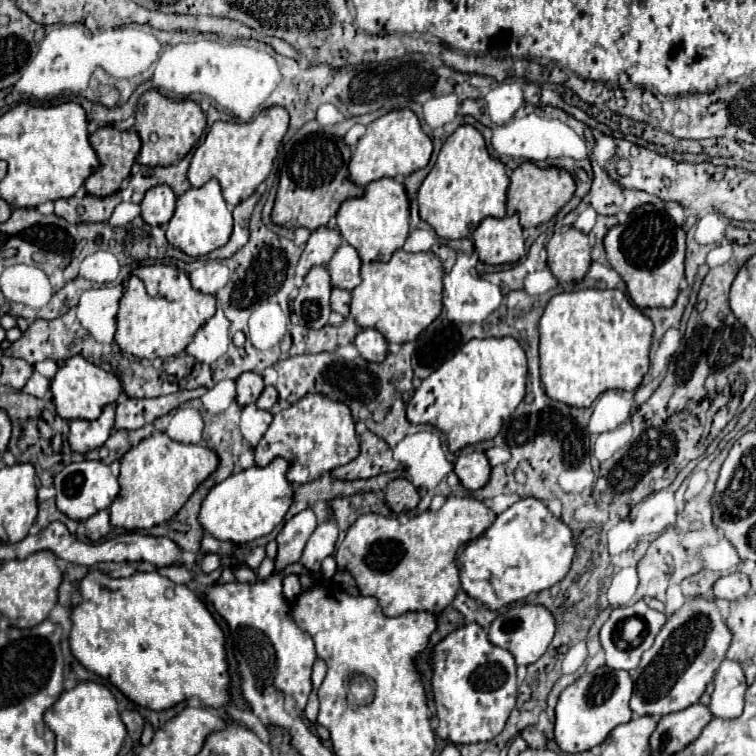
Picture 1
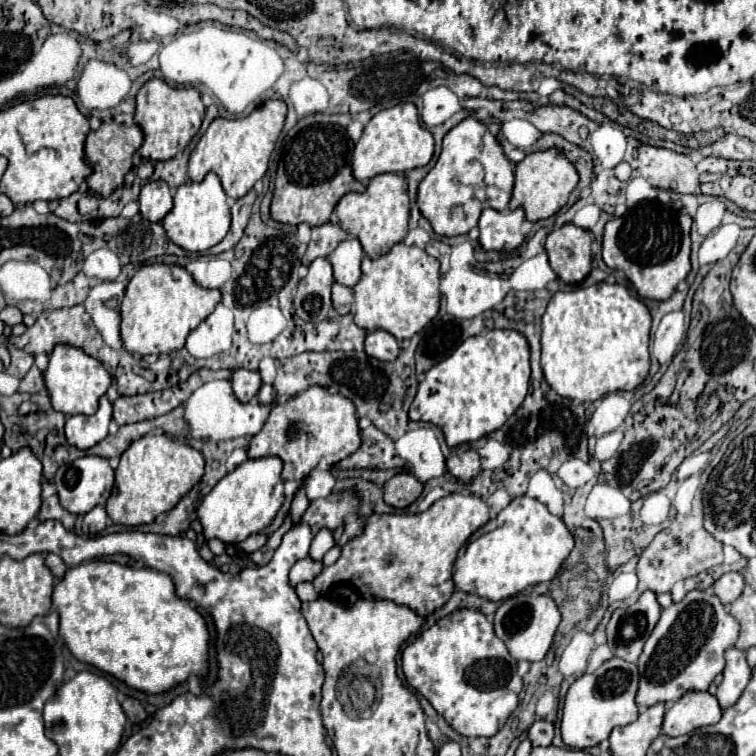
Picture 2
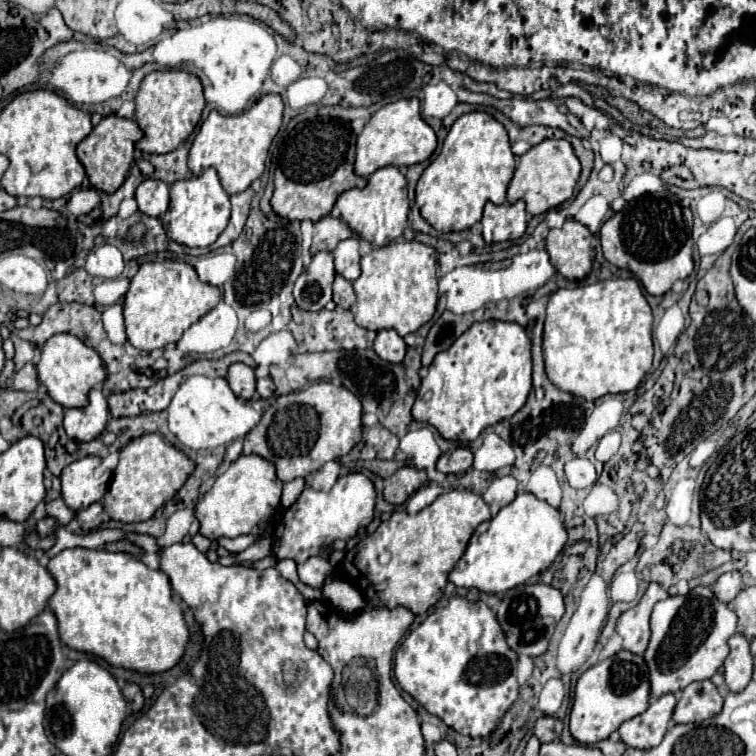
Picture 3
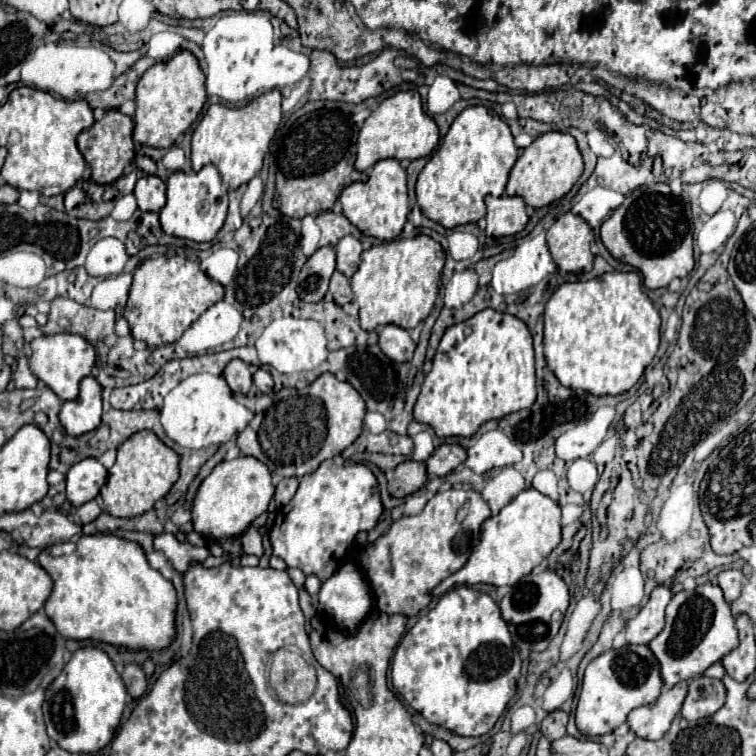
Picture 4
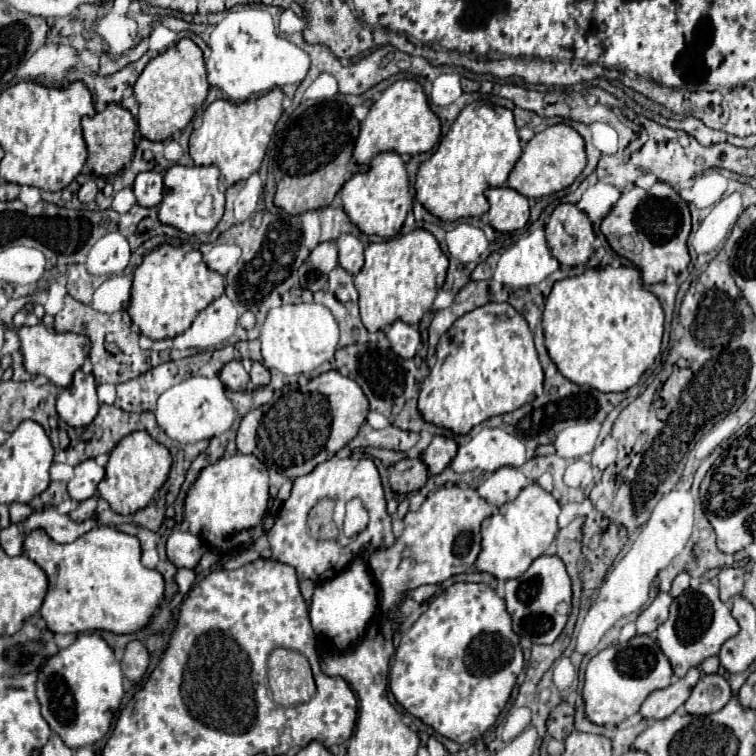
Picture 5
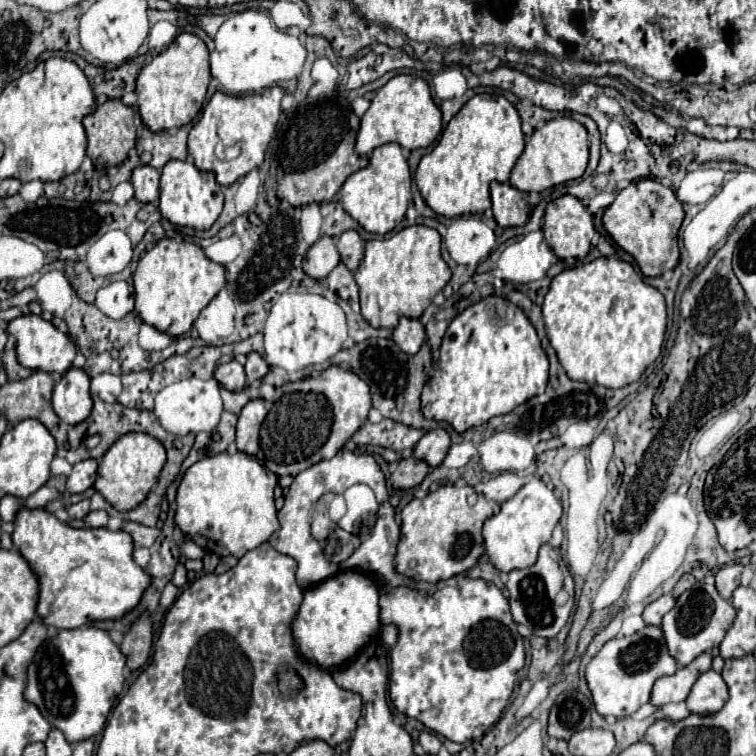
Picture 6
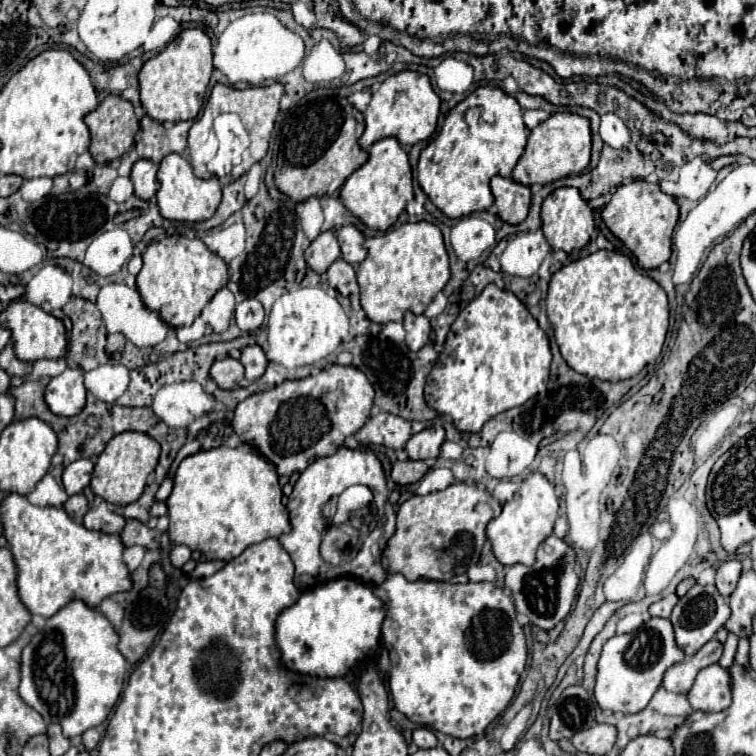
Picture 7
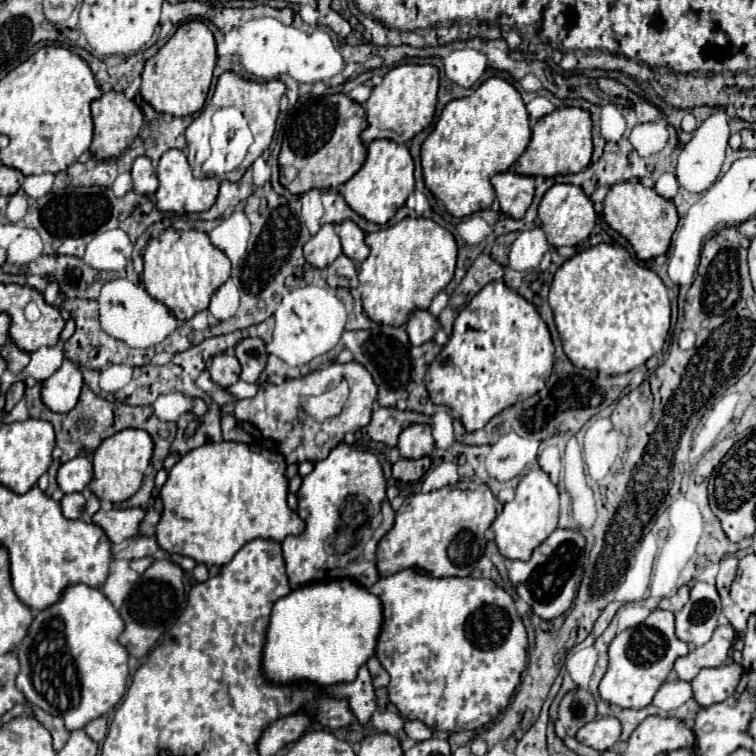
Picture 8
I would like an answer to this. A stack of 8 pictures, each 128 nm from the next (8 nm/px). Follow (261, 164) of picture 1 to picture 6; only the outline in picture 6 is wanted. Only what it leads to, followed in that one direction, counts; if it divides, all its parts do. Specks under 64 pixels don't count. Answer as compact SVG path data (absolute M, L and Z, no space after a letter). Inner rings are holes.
M280 86L264 88L260 92L254 92L250 96L230 96L224 92L216 92L210 102L204 106L200 120L192 126L188 134L188 156L192 158L194 166L202 172L214 172L216 182L220 186L234 184L240 176L246 176L250 170L258 168L264 162L264 152L268 148L268 142L272 140L272 134L276 130L278 118L280 118L280 102L282 102L284 90ZM216 136L224 144L234 144L236 140L242 142L242 152L238 158L220 162L214 156Z

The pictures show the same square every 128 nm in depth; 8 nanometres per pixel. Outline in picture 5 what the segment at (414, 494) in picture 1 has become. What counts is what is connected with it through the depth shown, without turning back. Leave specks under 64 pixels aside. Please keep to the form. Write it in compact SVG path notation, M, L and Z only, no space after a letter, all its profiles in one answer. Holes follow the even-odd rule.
M404 458L392 466L390 486L398 494L420 490L428 480L428 466L420 458Z

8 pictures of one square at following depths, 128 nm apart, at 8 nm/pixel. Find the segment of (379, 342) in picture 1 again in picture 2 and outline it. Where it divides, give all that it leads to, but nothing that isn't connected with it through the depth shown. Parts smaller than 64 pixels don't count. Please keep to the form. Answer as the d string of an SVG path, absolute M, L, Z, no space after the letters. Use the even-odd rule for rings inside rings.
M374 330L374 332L368 332L366 336L366 352L372 358L390 362L390 360L396 360L396 356L400 354L400 344L390 332Z

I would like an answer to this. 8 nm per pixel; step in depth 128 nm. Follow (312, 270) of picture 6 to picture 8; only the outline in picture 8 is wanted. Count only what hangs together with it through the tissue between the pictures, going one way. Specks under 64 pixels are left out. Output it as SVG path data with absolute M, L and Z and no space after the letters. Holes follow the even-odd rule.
M324 224L316 236L312 236L304 244L304 256L306 260L316 268L326 268L342 254L340 238L334 232L332 224Z

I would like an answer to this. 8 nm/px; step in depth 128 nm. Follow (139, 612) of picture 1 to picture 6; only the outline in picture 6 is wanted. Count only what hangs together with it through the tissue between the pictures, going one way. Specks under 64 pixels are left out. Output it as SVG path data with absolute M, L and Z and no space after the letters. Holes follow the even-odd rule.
M20 508L12 542L38 576L38 616L58 628L122 618L138 604L150 584L150 576L132 560L130 534L122 530L72 528L44 508Z

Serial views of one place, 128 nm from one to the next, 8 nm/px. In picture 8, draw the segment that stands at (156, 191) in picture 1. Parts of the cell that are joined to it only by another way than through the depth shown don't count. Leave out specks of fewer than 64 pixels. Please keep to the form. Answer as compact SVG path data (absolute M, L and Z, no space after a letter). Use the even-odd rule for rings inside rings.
M138 156L132 164L132 180L134 180L134 192L140 192L144 196L150 196L158 188L156 170L152 166L152 160L148 156Z

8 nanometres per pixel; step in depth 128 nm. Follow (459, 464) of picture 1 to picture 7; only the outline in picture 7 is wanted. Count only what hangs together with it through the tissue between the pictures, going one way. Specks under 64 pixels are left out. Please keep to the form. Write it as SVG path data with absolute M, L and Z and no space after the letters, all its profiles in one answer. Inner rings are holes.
M432 426L426 428L418 434L414 434L404 450L408 452L408 458L412 460L428 460L428 458L436 458L440 454L440 446L444 442L444 428L442 426Z

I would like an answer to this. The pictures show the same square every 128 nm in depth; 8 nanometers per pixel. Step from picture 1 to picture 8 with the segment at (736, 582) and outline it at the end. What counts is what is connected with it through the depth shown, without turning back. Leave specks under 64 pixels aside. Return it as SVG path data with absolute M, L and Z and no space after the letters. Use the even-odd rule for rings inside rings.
M726 556L722 562L720 562L720 572L716 576L716 590L722 598L728 596L728 590L730 590L730 584L736 576L736 566L738 566L738 558L736 556Z

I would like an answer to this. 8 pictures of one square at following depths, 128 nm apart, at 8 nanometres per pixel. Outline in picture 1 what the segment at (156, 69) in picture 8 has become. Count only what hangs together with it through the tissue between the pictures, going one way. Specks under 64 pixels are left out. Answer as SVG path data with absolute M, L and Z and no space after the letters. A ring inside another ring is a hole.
M156 88L144 92L138 100L136 124L134 130L142 140L142 150L138 154L138 162L144 166L170 166L182 160L192 146L200 140L206 128L206 116L194 100L172 100L162 96Z

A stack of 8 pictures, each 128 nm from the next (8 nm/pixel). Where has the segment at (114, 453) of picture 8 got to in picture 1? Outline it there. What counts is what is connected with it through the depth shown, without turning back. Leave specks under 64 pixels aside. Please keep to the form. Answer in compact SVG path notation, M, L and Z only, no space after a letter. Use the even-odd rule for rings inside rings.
M156 432L122 456L120 494L110 506L110 522L128 532L162 524L184 506L196 486L214 470L216 454L210 448L174 442L166 432Z

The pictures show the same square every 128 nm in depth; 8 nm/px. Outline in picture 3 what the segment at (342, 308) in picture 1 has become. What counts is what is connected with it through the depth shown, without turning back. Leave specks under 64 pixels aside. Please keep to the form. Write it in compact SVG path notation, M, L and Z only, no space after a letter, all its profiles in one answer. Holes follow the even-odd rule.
M340 274L336 276L336 280L333 282L333 301L336 302L336 306L340 308L350 308L354 302L356 302L356 294L352 290L352 282L348 282L346 278L342 278Z

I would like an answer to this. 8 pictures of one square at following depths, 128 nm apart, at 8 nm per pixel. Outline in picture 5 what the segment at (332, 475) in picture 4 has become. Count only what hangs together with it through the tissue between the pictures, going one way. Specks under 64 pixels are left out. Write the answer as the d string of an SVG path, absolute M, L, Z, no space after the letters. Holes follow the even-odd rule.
M330 458L322 464L318 464L310 474L298 476L292 486L290 498L282 504L274 526L268 530L268 542L272 550L272 558L280 560L284 564L290 564L296 568L298 580L312 580L312 582L324 582L330 580L332 576L338 576L340 570L346 568L346 564L356 556L356 554L372 554L380 548L390 548L394 544L394 534L392 534L392 522L390 514L386 510L386 500L384 500L384 488L382 480L378 474L376 464L372 458ZM332 496L342 496L344 500L352 496L360 496L368 510L370 510L370 524L366 530L362 530L354 542L348 548L336 546L336 542L330 540L316 540L310 536L306 520L308 512L312 506L322 500L322 498L332 498Z

